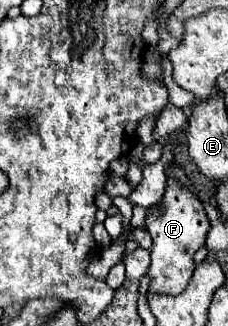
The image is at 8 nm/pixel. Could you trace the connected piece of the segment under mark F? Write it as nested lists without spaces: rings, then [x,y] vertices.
[[[169,177],[167,187],[163,193],[163,199],[157,205],[159,213],[149,215],[145,219],[145,229],[149,231],[153,239],[153,249],[151,249],[151,267],[147,275],[153,279],[149,291],[155,293],[181,293],[185,291],[193,269],[195,261],[193,255],[199,247],[203,247],[207,231],[209,231],[209,219],[203,209],[203,203],[177,179]]]

